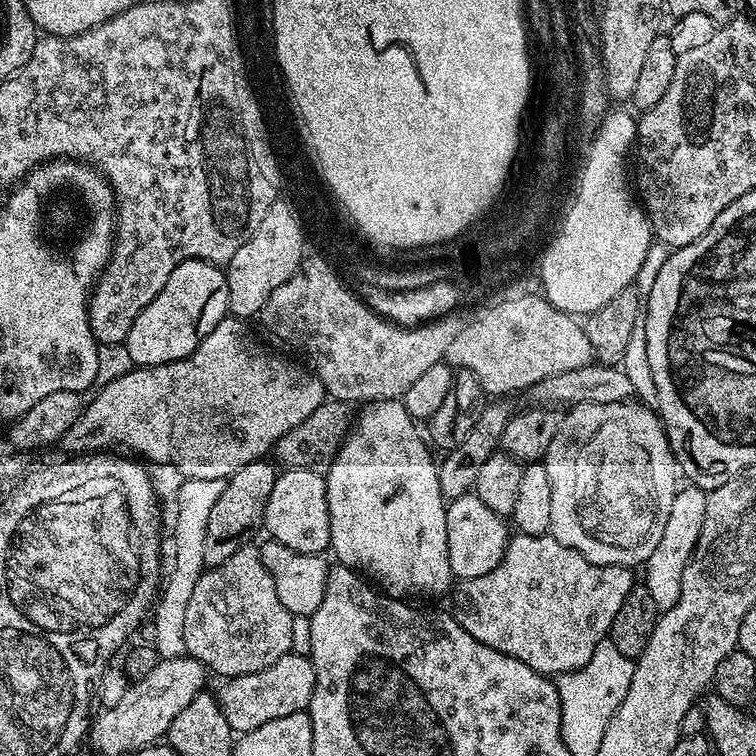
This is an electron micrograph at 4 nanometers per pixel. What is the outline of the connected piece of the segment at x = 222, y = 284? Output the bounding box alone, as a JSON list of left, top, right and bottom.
[123,260,228,368]

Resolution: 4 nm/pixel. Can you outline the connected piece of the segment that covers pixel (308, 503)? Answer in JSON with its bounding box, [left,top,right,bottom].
[263,468,330,556]

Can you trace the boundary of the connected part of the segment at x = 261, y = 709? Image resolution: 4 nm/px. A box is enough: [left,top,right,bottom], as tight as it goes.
[218,654,315,733]

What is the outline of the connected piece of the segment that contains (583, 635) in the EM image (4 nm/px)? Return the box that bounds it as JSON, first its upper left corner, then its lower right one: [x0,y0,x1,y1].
[450,534,634,678]

